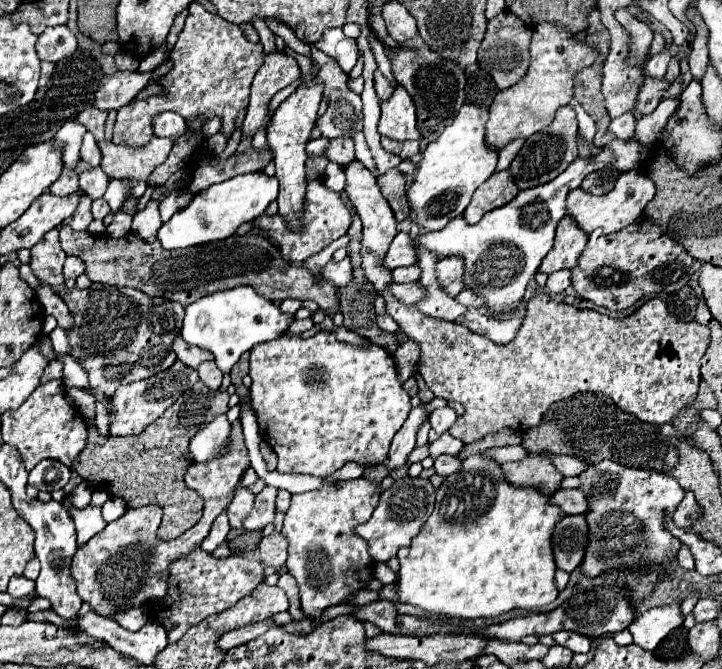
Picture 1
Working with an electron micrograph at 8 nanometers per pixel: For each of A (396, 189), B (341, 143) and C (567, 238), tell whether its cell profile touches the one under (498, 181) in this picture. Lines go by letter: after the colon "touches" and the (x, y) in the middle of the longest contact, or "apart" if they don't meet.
A: apart
B: apart
C: apart

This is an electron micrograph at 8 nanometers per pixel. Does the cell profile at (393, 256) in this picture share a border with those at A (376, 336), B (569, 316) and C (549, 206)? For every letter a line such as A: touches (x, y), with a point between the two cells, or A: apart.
A: apart
B: touches (386, 253)
C: touches (413, 246)

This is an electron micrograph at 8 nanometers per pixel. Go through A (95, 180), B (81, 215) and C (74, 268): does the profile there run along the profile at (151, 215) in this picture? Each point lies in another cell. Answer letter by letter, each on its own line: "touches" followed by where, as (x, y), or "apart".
A: apart
B: apart
C: apart

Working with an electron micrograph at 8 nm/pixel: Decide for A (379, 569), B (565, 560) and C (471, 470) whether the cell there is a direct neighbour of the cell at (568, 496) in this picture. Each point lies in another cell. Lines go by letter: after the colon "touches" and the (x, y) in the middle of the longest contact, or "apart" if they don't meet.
A: apart
B: touches (573, 514)
C: touches (556, 504)

